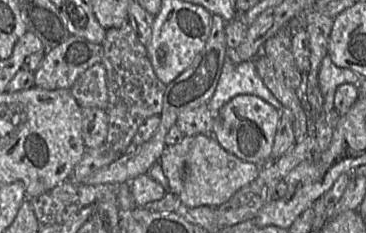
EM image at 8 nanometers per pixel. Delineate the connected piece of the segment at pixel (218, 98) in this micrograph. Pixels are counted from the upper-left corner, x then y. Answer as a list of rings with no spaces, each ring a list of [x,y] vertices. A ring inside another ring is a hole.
[[[228,48],[217,87],[207,102],[207,107],[212,114],[216,114],[224,104],[240,94],[258,96],[279,111],[285,108],[265,86],[253,60],[236,64],[230,60],[229,55],[230,49]]]

